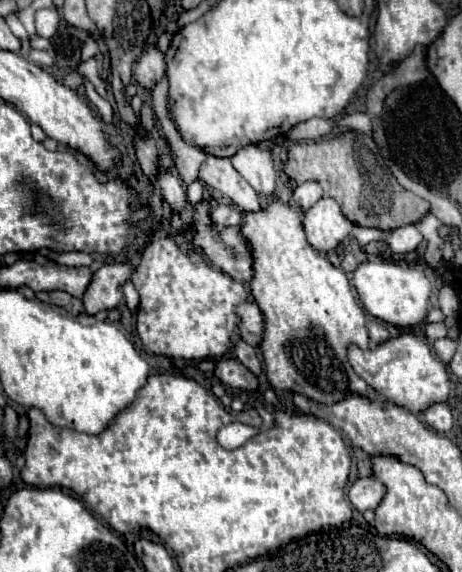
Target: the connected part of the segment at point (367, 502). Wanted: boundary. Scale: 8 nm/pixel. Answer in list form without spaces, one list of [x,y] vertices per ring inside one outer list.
[[[359,478],[349,488],[349,500],[359,512],[375,510],[379,506],[379,502],[383,500],[385,492],[387,492],[387,488],[379,480],[375,480],[375,478]]]

